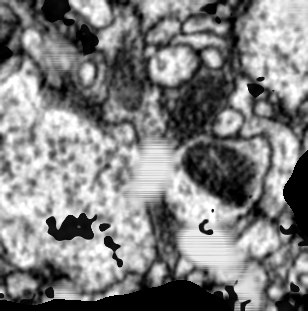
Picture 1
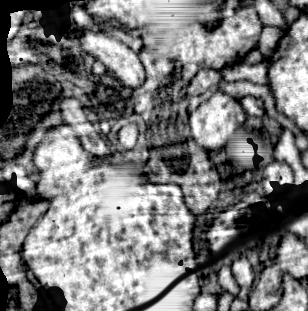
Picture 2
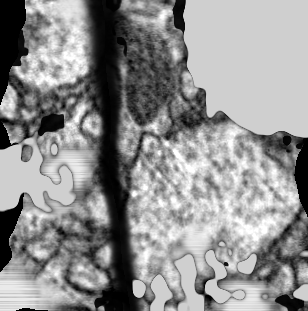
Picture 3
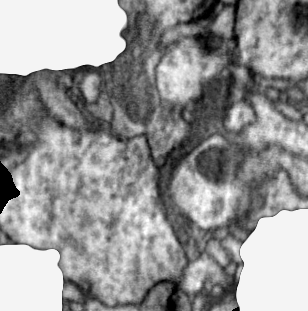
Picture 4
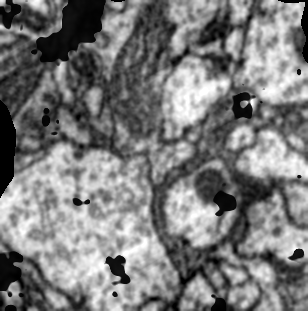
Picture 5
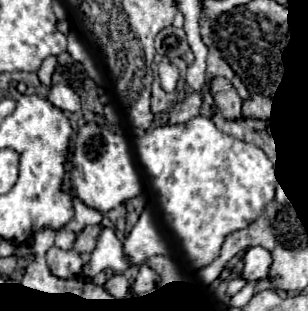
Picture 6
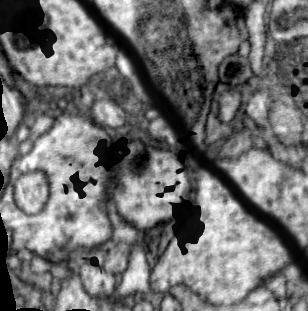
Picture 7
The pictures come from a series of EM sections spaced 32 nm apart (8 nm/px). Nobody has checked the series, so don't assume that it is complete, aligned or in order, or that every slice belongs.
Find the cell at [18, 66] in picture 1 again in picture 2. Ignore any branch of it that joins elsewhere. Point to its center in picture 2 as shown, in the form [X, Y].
[113, 250]

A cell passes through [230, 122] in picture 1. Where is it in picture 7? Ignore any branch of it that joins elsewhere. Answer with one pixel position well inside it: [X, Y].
[104, 110]

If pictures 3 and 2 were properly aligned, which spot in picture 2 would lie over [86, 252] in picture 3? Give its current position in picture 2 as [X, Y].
[263, 270]

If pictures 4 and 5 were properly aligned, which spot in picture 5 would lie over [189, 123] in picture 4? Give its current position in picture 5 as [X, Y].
[191, 144]

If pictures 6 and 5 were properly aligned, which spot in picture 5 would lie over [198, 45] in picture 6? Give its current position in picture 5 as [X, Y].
[60, 70]

